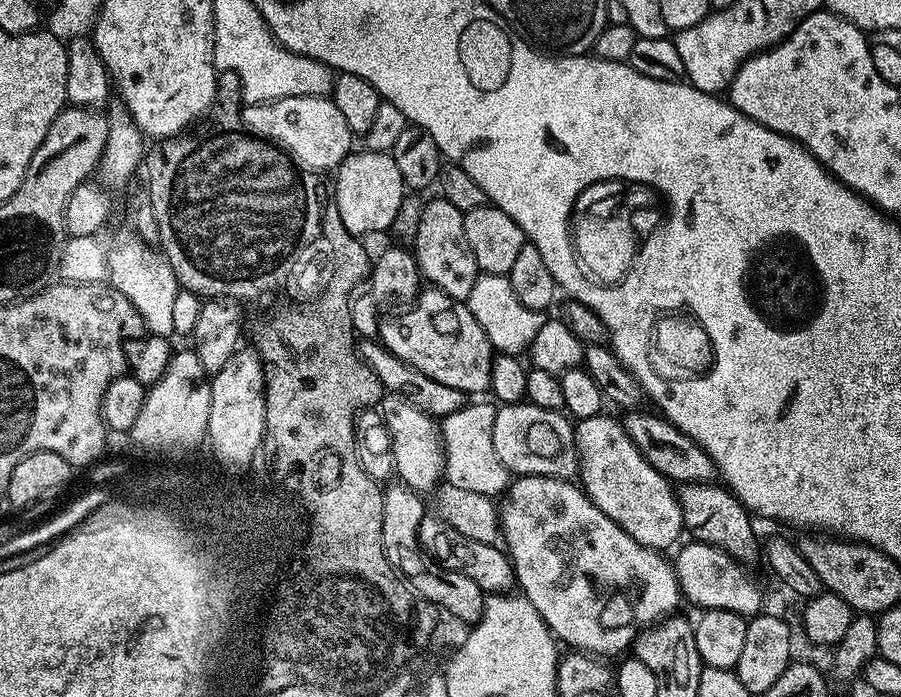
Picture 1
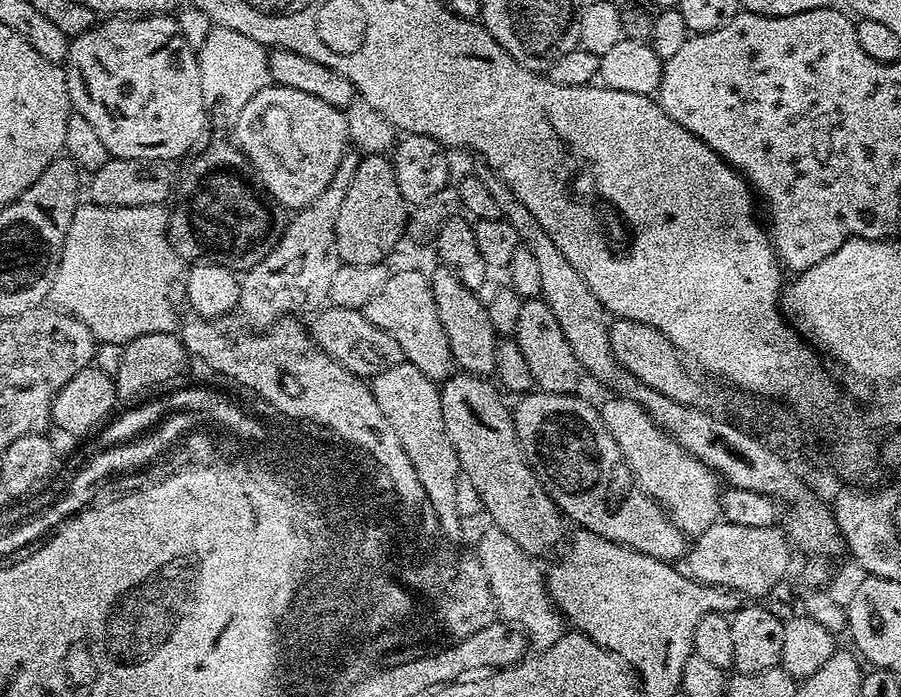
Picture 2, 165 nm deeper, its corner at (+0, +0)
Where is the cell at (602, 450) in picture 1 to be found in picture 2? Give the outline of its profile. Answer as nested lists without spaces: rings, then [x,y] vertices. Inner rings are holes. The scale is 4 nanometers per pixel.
[[[616,394],[598,408],[598,420],[603,431],[609,432],[624,452],[637,484],[663,506],[672,521],[687,537],[700,536],[721,519],[722,480],[713,469],[706,467],[694,454],[672,440],[638,402]]]

